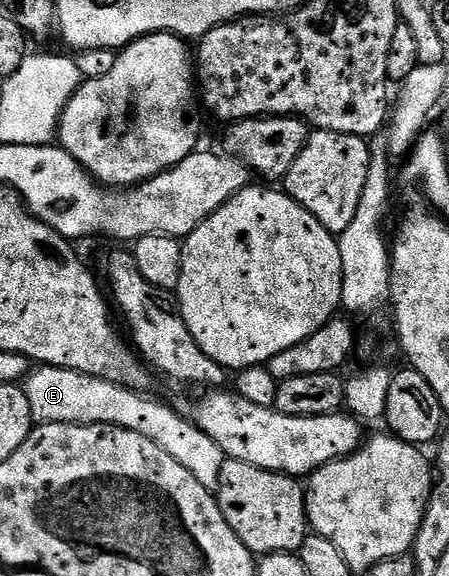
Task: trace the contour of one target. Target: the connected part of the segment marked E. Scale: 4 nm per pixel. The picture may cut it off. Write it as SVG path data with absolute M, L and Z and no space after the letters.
M45 365L34 369L26 377L23 387L36 425L107 424L143 434L167 451L180 465L186 466L209 491L217 490L219 474L227 459L222 448L190 419L184 419L163 403L151 400L144 393L125 388L121 384L109 383L105 379L79 371Z

